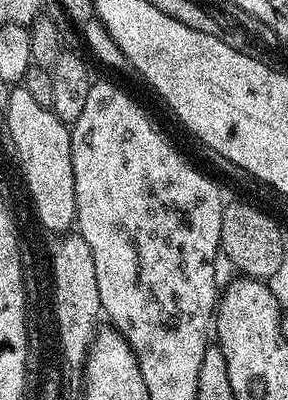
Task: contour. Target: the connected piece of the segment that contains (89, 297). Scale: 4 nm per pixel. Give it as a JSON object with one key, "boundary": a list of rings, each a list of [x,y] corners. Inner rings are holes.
{"boundary":[[[82,237],[62,238],[55,264],[51,268],[58,276],[58,283],[54,286],[56,294],[53,298],[52,312],[56,317],[58,338],[66,336],[66,345],[60,348],[60,352],[64,360],[78,360],[78,356],[86,356],[86,349],[89,348],[100,324],[98,316],[100,320],[102,312],[100,290],[96,290],[96,265],[92,262],[92,250],[88,250],[88,242],[84,242]]]}

